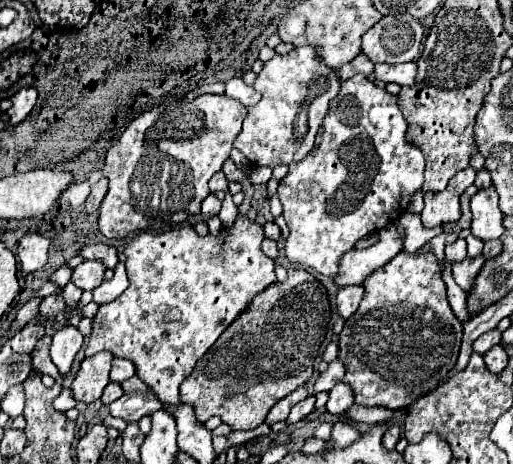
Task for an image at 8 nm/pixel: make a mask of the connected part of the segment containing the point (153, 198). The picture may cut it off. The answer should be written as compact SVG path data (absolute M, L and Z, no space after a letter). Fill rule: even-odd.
M200 95L192 101L162 103L136 117L106 153L102 173L108 179L108 193L100 205L100 233L108 239L124 239L136 231L172 229L184 223L186 215L200 213L200 203L210 193L208 179L216 169L222 169L224 161L230 157L244 117L246 107L226 95Z

